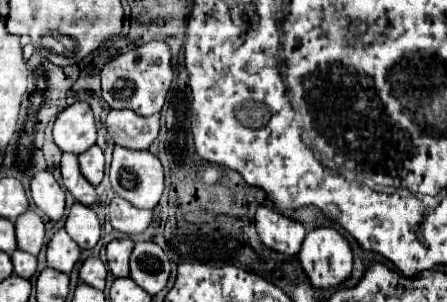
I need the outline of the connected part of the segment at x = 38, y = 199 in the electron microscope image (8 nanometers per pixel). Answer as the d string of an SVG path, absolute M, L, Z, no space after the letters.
M39 171L31 179L31 197L35 205L53 221L59 221L65 211L65 193L51 171Z

